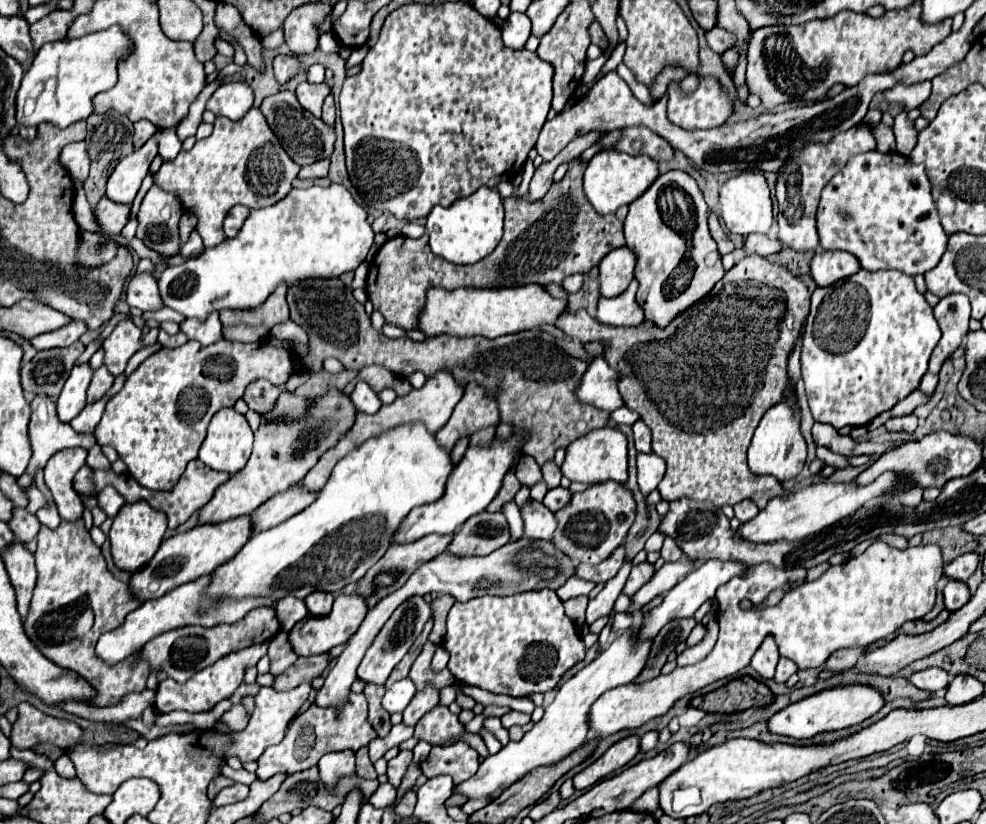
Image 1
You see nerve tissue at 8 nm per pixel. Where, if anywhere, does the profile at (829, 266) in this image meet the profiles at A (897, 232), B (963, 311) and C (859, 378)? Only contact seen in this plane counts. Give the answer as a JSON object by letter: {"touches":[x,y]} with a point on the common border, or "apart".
{"A":{"touches":[846,252]},"B":"apart","C":{"touches":[839,280]}}

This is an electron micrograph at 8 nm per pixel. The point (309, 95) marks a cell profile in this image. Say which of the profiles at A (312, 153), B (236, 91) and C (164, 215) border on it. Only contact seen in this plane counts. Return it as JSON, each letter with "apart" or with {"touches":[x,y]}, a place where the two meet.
{"A":{"touches":[304,108]},"B":"apart","C":"apart"}

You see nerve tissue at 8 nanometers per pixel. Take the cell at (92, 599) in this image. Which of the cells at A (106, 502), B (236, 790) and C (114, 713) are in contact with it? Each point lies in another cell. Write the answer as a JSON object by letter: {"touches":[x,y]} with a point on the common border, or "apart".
{"A":"apart","B":"apart","C":{"touches":[117,702]}}

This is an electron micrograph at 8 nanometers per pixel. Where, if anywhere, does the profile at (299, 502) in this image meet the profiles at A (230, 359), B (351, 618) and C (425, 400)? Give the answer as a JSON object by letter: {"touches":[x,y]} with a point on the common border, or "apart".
{"A":"apart","B":"apart","C":{"touches":[307,489]}}

